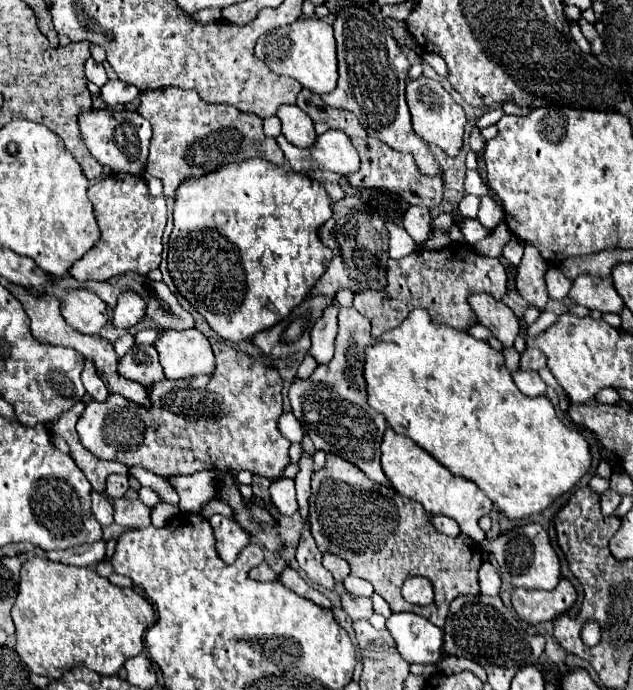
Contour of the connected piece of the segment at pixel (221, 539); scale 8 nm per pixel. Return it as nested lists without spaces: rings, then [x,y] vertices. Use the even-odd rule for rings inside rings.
[[[212,515],[210,525],[214,527],[214,535],[216,535],[216,551],[218,555],[226,561],[226,563],[234,563],[240,555],[240,537],[244,537],[242,527],[228,517],[222,515]],[[242,533],[242,535],[238,535]]]

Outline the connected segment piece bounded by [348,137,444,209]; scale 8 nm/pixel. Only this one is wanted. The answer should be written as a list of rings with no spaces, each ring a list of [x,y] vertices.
[[[366,137],[366,139],[352,139],[358,155],[360,155],[360,169],[356,173],[348,175],[348,181],[352,187],[360,189],[382,189],[382,191],[390,191],[400,195],[404,201],[408,201],[410,205],[422,205],[422,207],[438,207],[440,199],[442,199],[442,191],[444,191],[444,181],[440,179],[432,179],[432,177],[424,177],[416,171],[416,165],[412,163],[412,155],[404,155],[398,151],[392,151],[384,141],[374,139],[374,137]]]

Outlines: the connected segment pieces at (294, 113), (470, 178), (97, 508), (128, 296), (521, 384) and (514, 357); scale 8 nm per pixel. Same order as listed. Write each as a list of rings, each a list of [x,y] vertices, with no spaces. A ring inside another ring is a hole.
[[[280,105],[276,117],[282,123],[282,135],[292,145],[298,145],[302,149],[312,147],[312,143],[316,141],[314,121],[298,105]]]
[[[466,171],[464,193],[466,193],[466,195],[476,195],[476,197],[480,197],[480,195],[488,195],[488,197],[492,197],[488,185],[480,179],[478,171]]]
[[[92,491],[92,513],[102,527],[112,525],[112,521],[114,521],[114,507],[112,507],[110,499],[106,495],[102,495],[100,491]]]
[[[132,291],[120,293],[112,315],[112,325],[120,329],[128,329],[138,321],[142,321],[144,317],[146,317],[146,303],[142,301],[142,297]]]
[[[518,369],[516,373],[512,373],[512,379],[514,379],[516,387],[528,397],[546,395],[546,383],[540,379],[540,375],[536,371],[522,371],[522,369]]]
[[[502,347],[502,355],[504,355],[504,361],[506,361],[506,367],[510,371],[516,371],[518,369],[518,361],[520,361],[520,353],[512,347]]]

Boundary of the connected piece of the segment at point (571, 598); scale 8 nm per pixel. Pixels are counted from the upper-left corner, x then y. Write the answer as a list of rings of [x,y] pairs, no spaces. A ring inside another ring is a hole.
[[[562,577],[552,591],[534,591],[526,587],[512,589],[512,607],[520,619],[530,625],[552,621],[556,615],[568,611],[576,601],[572,583]]]

